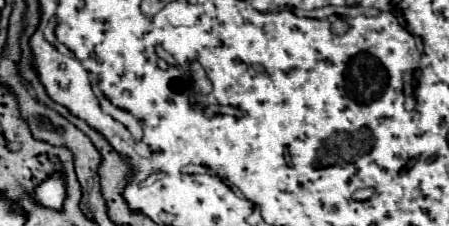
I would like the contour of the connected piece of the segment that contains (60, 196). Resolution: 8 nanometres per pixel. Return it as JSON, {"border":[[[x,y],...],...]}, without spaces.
{"border":[[[53,175],[45,183],[41,183],[41,187],[37,187],[35,191],[35,197],[45,207],[61,207],[65,199],[65,185],[61,175]]]}

